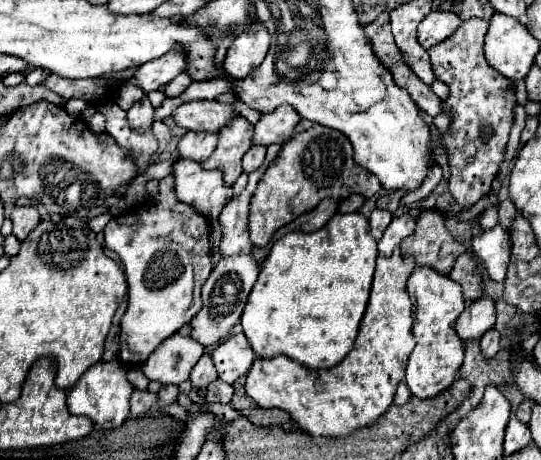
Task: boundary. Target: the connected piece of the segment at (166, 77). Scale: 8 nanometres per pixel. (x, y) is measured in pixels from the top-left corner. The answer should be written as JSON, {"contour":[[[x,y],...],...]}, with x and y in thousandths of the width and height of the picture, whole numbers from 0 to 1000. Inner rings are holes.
{"contour":[[[322,102],[314,120],[303,120],[299,128],[288,128],[255,146],[244,167],[251,172],[266,207],[274,207],[277,198],[288,198],[299,185],[314,180],[325,163],[340,159],[340,146],[344,146],[344,124],[336,120],[336,102]]]}

